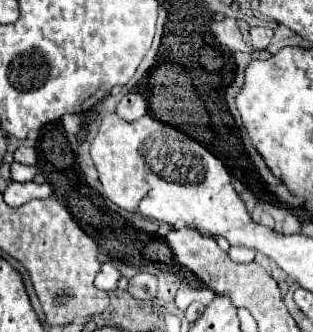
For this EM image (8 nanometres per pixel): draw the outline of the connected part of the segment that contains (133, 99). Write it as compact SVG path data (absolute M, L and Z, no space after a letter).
M128 92L122 96L122 100L118 102L116 106L116 114L126 120L126 122L134 122L138 120L140 116L146 114L146 102L140 94L134 94L134 92Z

